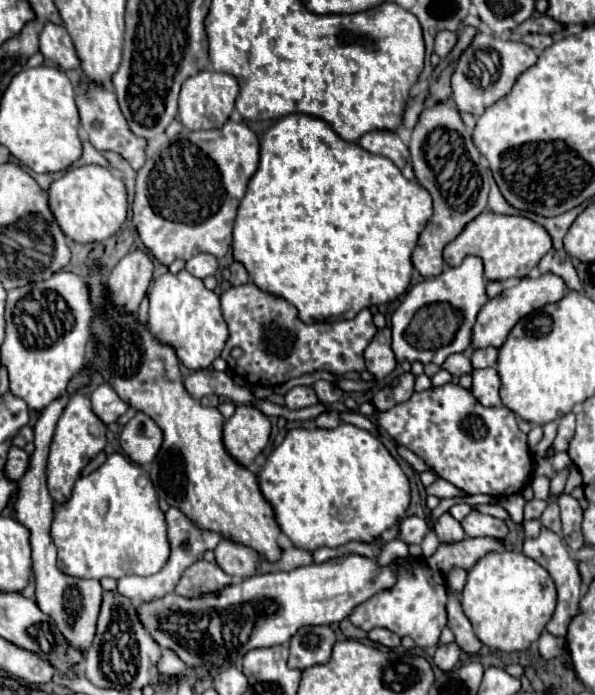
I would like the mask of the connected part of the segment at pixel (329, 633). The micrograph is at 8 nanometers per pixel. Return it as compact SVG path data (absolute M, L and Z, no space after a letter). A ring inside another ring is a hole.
M305 626L291 638L289 666L305 670L315 664L327 664L331 660L333 644L335 632L329 626Z

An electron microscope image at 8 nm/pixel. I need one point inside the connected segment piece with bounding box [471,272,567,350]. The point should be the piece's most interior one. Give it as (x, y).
(500, 314)

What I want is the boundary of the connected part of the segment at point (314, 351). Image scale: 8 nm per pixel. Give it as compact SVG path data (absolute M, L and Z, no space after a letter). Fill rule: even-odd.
M251 282L241 284L241 286L231 286L225 292L221 292L221 312L229 326L229 340L225 344L225 350L221 352L221 358L231 366L233 374L241 378L245 376L249 384L261 384L261 386L279 386L279 384L289 382L291 378L299 378L303 374L311 374L317 370L327 370L335 376L343 376L349 372L363 372L365 370L363 352L377 332L373 324L373 314L369 312L369 308L363 308L351 320L327 320L327 322L305 324L299 320L299 312L293 304L289 304L281 296L263 292ZM233 348L243 350L243 354L235 360L231 358Z

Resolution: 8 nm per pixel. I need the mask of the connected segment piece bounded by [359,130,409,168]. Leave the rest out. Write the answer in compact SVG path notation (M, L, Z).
M389 130L367 132L359 138L359 144L373 154L387 156L399 168L403 168L405 162L409 160L409 148L401 142L401 138L395 132L389 132Z

